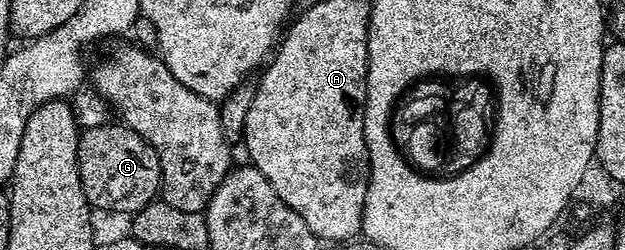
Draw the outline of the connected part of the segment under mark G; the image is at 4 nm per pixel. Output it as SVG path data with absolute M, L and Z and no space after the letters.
M108 122L96 128L82 129L78 161L83 193L92 209L136 214L160 195L163 175L153 146L122 122Z

